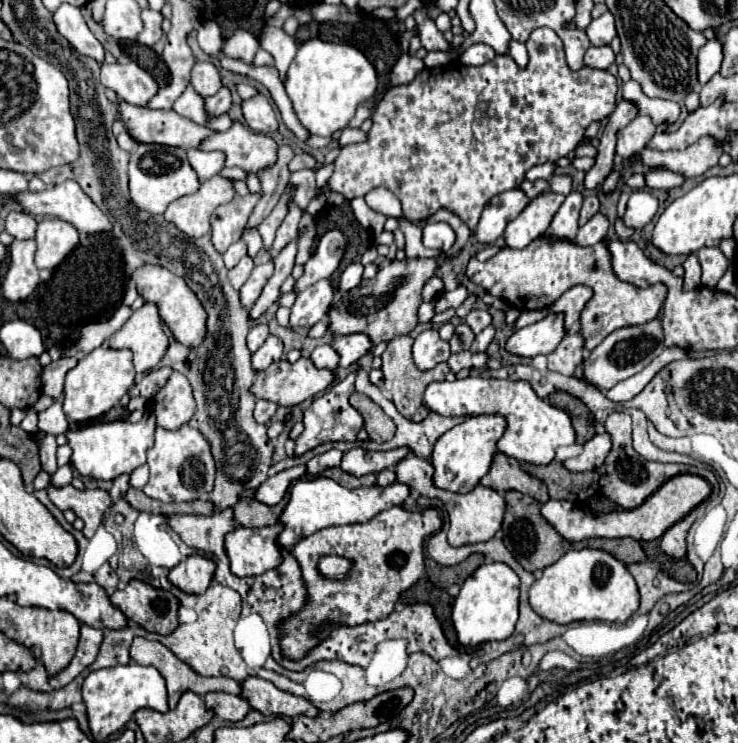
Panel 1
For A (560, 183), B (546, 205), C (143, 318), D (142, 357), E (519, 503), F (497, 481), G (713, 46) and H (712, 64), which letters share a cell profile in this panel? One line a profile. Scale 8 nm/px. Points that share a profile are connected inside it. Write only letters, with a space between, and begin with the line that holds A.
A
B
C D
E
F
G H

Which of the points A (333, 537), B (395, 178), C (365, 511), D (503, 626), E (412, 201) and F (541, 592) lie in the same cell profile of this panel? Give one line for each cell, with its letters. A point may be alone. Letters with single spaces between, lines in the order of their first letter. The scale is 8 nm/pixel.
A
B E
C
D
F

